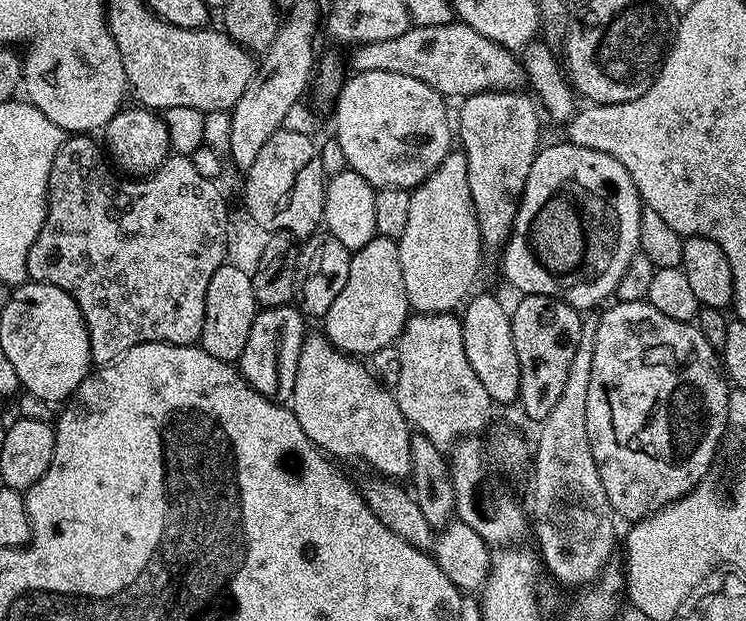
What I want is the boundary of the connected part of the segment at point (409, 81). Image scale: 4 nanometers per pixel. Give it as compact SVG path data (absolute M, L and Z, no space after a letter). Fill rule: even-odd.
M386 70L358 72L343 81L339 96L335 97L336 132L345 165L351 171L362 174L373 188L417 188L430 178L438 166L454 148L454 128L448 125L448 108L445 97L418 82L418 78L406 78L406 74L390 74Z

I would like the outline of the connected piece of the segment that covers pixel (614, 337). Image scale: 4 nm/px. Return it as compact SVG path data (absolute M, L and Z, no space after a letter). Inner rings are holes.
M643 300L638 302L616 302L613 308L605 307L599 313L600 321L594 338L594 366L590 370L590 398L586 398L586 430L590 438L590 450L594 454L594 462L598 466L598 478L602 478L602 486L609 498L615 515L625 516L628 522L653 516L658 510L681 500L690 490L705 483L708 471L712 468L712 459L720 448L720 439L728 428L728 388L729 381L722 371L722 360L712 349L712 344L699 332L692 322L678 322L674 318L666 318L662 310L654 310L654 306Z

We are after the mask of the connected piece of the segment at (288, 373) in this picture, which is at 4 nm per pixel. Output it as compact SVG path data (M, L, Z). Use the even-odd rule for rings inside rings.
M283 304L277 308L260 308L257 311L254 326L250 326L250 338L246 338L246 346L242 350L238 361L238 371L244 377L246 383L254 390L258 390L258 394L262 394L267 400L291 401L294 378L298 374L298 358L302 354L302 346L306 335L304 323L306 323L304 313L300 311L299 307L292 304Z

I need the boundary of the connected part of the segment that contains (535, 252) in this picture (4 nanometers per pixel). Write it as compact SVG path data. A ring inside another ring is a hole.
M567 142L552 144L549 148L547 146L541 147L530 166L530 178L526 178L526 186L524 193L520 196L520 209L516 215L512 232L508 235L502 248L502 253L504 252L504 276L524 296L553 296L577 310L595 309L592 308L595 304L601 303L600 305L603 305L605 303L603 300L615 293L622 274L626 274L626 266L630 266L630 258L634 258L634 254L640 247L641 211L642 201L638 190L634 186L630 174L626 174L626 166L622 166L622 162L618 162L618 158L610 158L610 154L605 152Z

